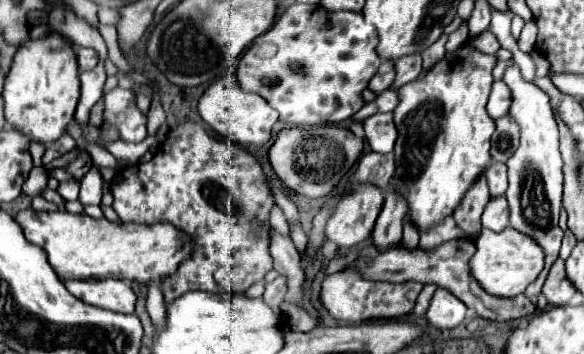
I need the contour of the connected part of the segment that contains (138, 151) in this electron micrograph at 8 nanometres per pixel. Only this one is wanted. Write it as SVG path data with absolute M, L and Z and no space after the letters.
M148 135L140 144L128 144L122 140L116 142L108 142L108 150L118 158L118 160L126 160L128 164L136 164L140 162L140 158L146 154L153 146L158 146L160 141L154 135Z

